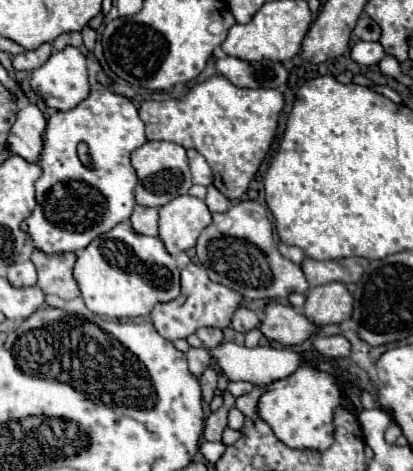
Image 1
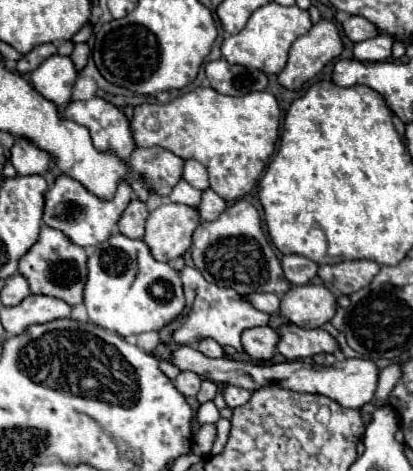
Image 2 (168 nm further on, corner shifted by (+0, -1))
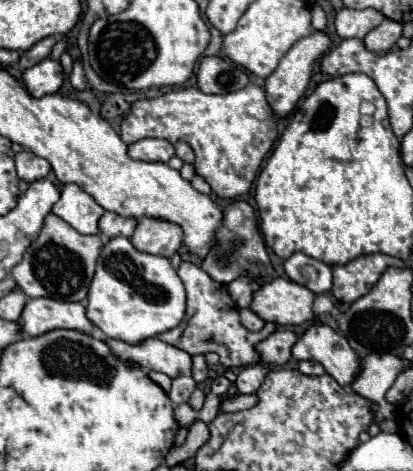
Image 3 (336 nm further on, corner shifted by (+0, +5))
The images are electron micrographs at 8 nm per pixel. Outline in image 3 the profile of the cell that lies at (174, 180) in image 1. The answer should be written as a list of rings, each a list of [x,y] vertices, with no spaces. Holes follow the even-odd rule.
[[[144,138],[130,146],[130,156],[144,162],[168,162],[174,156],[174,146],[168,140]]]

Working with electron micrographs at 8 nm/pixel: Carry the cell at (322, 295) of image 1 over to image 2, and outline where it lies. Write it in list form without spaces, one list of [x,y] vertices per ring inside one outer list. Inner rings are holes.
[[[316,284],[292,286],[282,296],[280,314],[302,328],[320,328],[336,314],[338,298],[326,288]]]

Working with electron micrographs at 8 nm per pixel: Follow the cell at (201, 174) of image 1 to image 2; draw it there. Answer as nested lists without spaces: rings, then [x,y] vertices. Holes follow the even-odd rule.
[[[186,160],[184,180],[186,180],[188,184],[192,184],[194,188],[198,188],[198,190],[206,190],[206,188],[210,186],[206,166],[200,164],[200,162],[196,162],[196,160]]]

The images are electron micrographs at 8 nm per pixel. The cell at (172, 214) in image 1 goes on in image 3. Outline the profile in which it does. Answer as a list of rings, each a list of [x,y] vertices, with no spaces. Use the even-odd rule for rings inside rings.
[[[140,218],[130,240],[140,252],[172,258],[182,244],[182,236],[184,234],[178,224],[156,218]]]

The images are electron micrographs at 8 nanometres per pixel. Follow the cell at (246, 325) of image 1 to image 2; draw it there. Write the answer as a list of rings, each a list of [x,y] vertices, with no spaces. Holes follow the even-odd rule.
[[[254,326],[244,330],[242,346],[254,360],[270,360],[274,356],[278,334],[270,326]]]

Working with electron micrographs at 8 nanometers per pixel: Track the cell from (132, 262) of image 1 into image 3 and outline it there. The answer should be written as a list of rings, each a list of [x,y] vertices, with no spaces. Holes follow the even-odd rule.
[[[112,238],[98,256],[96,274],[92,278],[88,290],[88,306],[86,316],[94,322],[106,336],[124,340],[128,344],[140,344],[146,338],[154,338],[166,330],[176,328],[186,312],[186,292],[184,284],[172,268],[170,260],[164,256],[154,256],[146,252],[138,252],[128,238]]]

